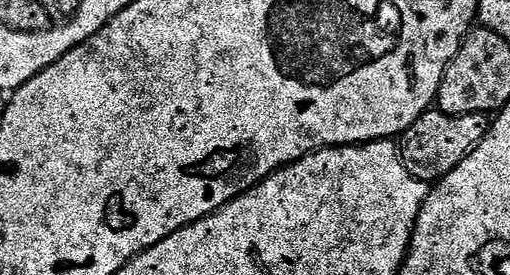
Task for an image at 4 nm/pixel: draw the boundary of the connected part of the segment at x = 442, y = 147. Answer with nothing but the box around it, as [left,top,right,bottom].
[398,108,490,184]

